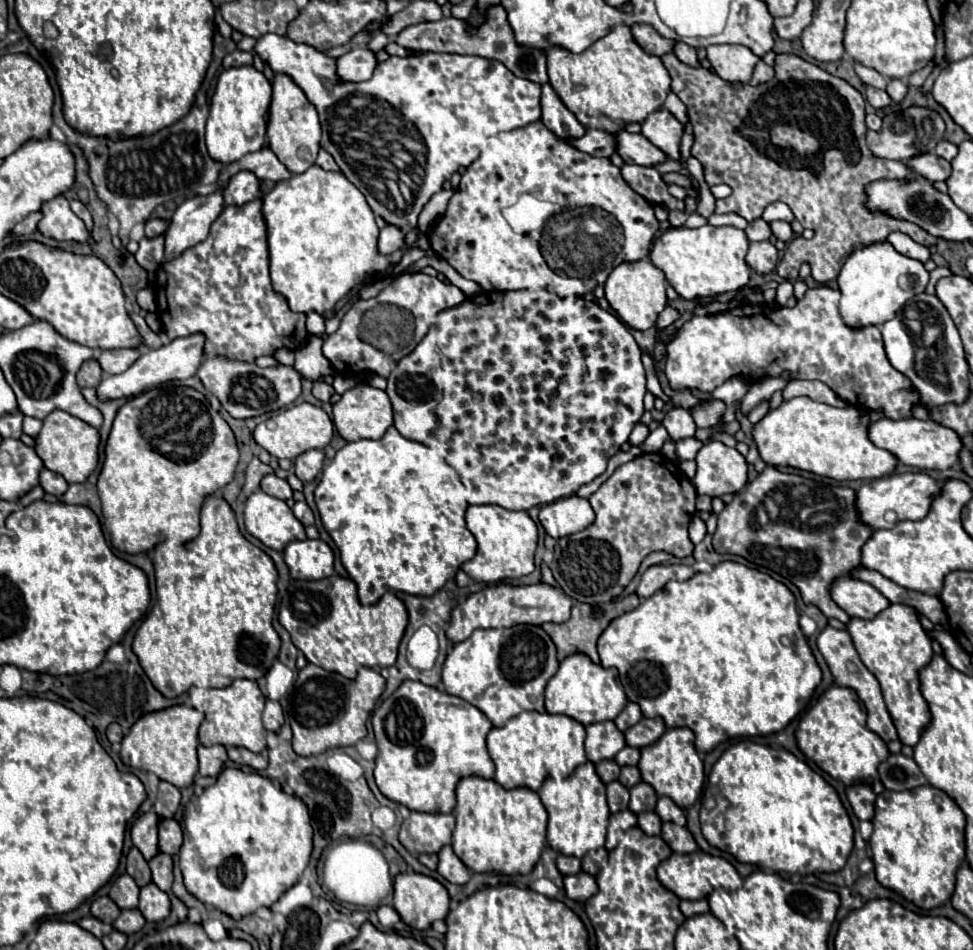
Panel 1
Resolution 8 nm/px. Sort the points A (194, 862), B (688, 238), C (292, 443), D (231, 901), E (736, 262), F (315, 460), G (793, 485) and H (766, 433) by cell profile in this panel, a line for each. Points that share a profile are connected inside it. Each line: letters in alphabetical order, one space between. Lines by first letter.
A D
B E
C
F
G
H

